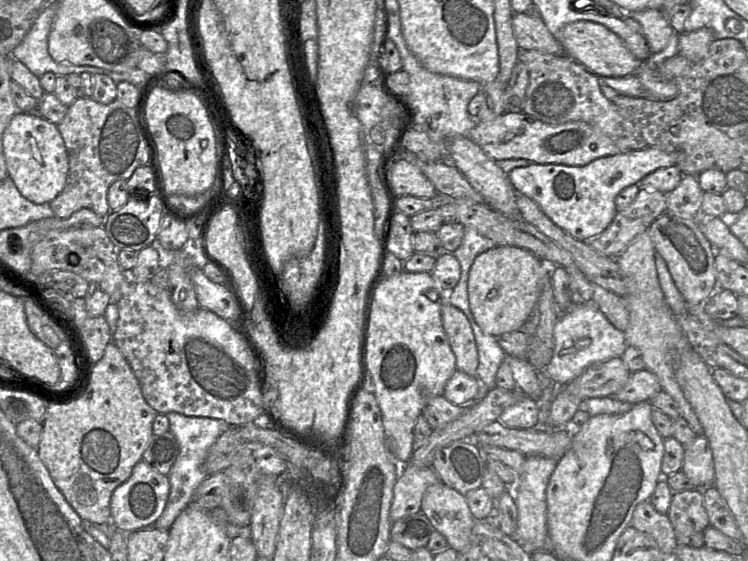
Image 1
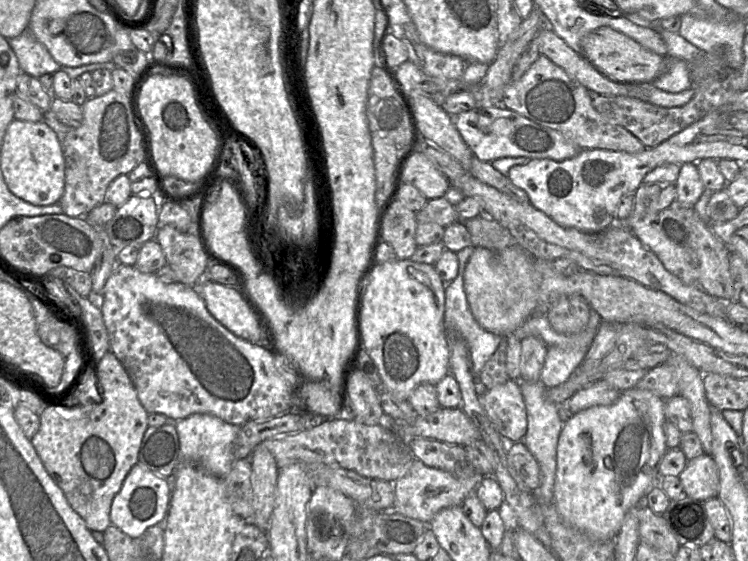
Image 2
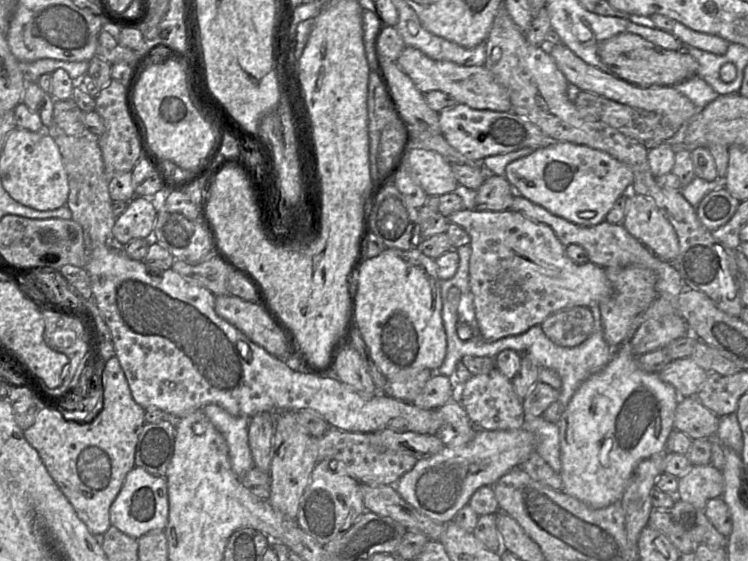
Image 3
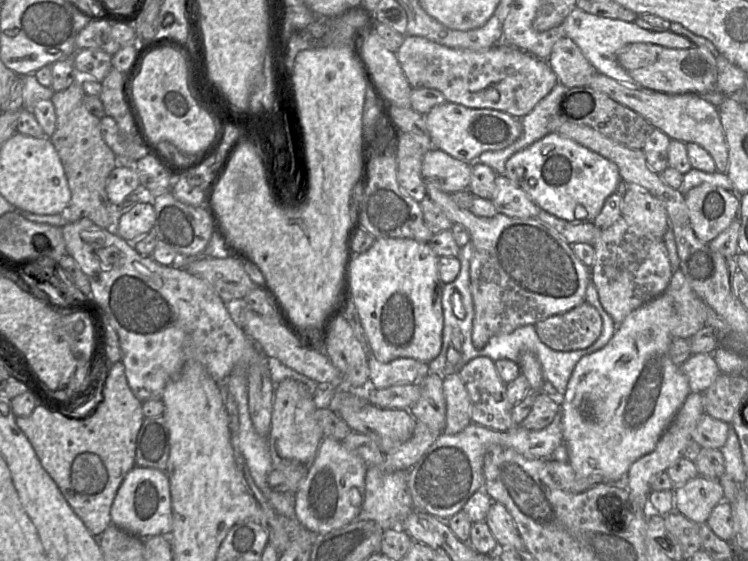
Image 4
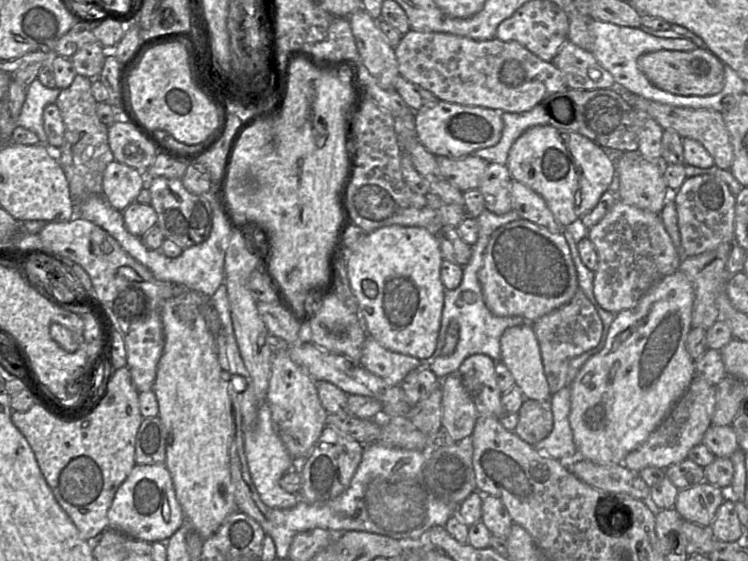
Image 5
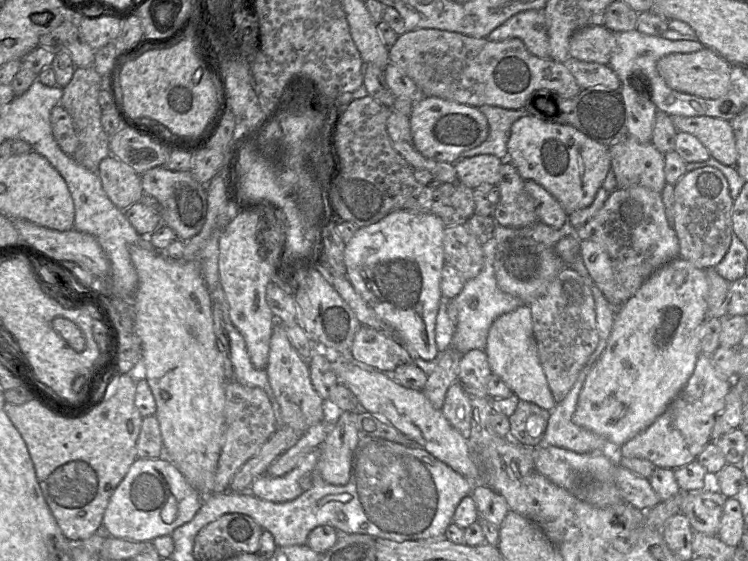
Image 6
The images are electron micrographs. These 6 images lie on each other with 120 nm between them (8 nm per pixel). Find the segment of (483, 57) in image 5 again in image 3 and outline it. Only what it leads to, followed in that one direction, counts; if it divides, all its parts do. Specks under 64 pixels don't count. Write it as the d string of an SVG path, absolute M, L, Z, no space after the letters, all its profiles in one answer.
M410 46L403 49L396 63L423 94L437 90L450 95L458 103L465 104L472 109L512 112L508 91L497 82L486 66L461 66L449 61L434 60Z

